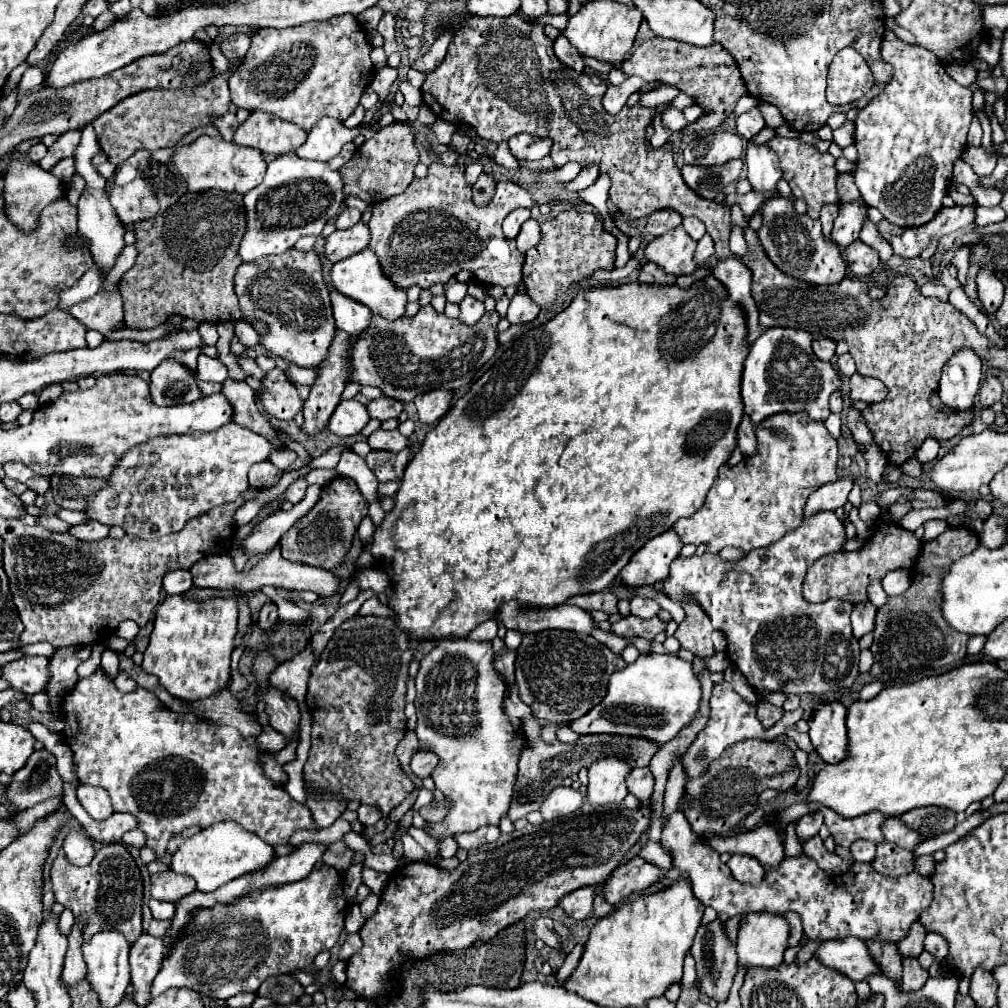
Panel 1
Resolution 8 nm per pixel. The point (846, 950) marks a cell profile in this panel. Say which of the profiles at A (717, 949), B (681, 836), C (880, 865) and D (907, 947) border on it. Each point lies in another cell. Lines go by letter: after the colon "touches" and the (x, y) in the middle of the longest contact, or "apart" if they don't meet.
A: apart
B: touches (843, 938)
C: apart
D: apart

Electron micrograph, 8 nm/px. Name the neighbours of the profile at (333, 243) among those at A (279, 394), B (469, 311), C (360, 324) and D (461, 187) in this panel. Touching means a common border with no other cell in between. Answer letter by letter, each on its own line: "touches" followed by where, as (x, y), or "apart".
A: apart
B: apart
C: apart
D: touches (369, 235)

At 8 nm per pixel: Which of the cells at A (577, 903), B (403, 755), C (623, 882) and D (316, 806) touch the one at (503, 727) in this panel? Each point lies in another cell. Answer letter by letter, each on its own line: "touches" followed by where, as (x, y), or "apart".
A: apart
B: touches (417, 739)
C: apart
D: apart

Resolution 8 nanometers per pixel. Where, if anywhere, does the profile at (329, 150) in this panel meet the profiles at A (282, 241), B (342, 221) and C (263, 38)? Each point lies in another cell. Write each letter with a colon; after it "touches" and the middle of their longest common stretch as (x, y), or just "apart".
A: touches (309, 159)
B: apart
C: touches (325, 117)

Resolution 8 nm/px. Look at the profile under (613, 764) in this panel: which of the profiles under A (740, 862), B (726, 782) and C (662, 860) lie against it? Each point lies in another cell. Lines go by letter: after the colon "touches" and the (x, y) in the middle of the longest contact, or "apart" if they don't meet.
A: apart
B: apart
C: apart

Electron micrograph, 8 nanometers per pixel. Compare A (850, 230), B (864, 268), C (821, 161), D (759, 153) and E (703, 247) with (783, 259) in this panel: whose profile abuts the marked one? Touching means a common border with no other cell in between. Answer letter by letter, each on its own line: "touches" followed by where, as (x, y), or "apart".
A: touches (836, 243)
B: touches (845, 261)
C: touches (811, 216)
D: touches (771, 198)
E: apart

